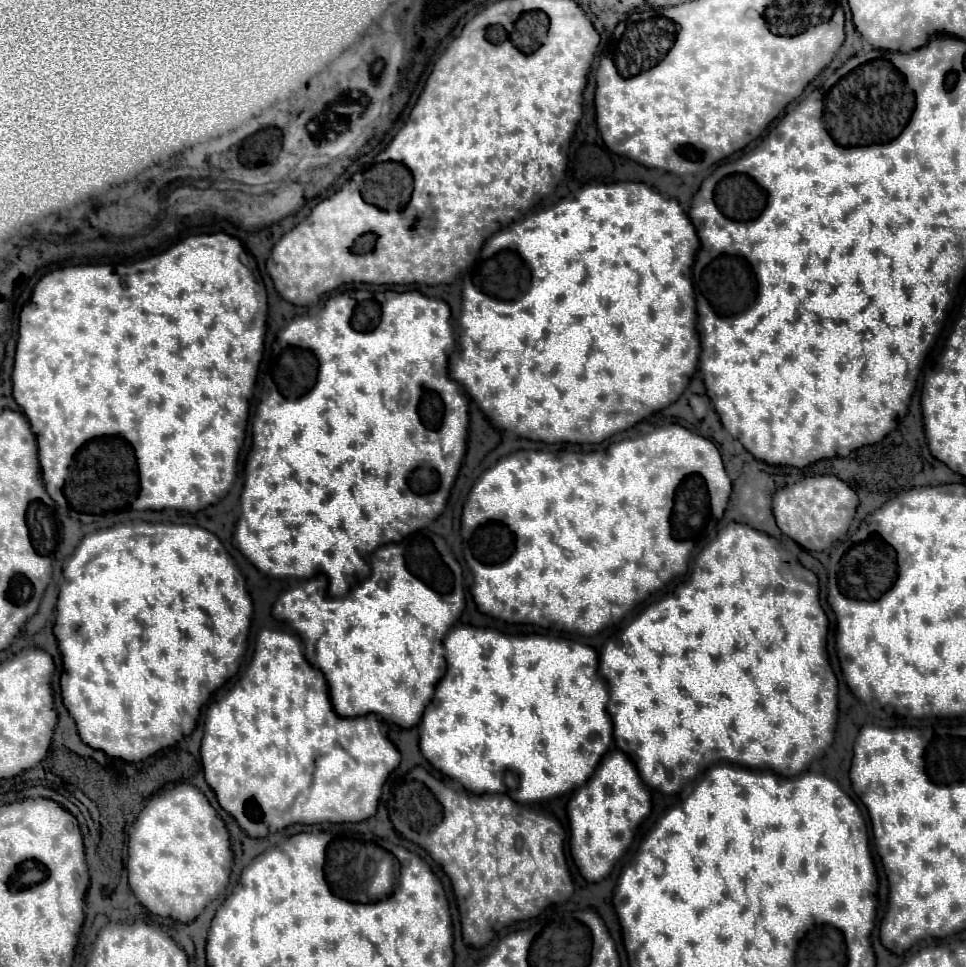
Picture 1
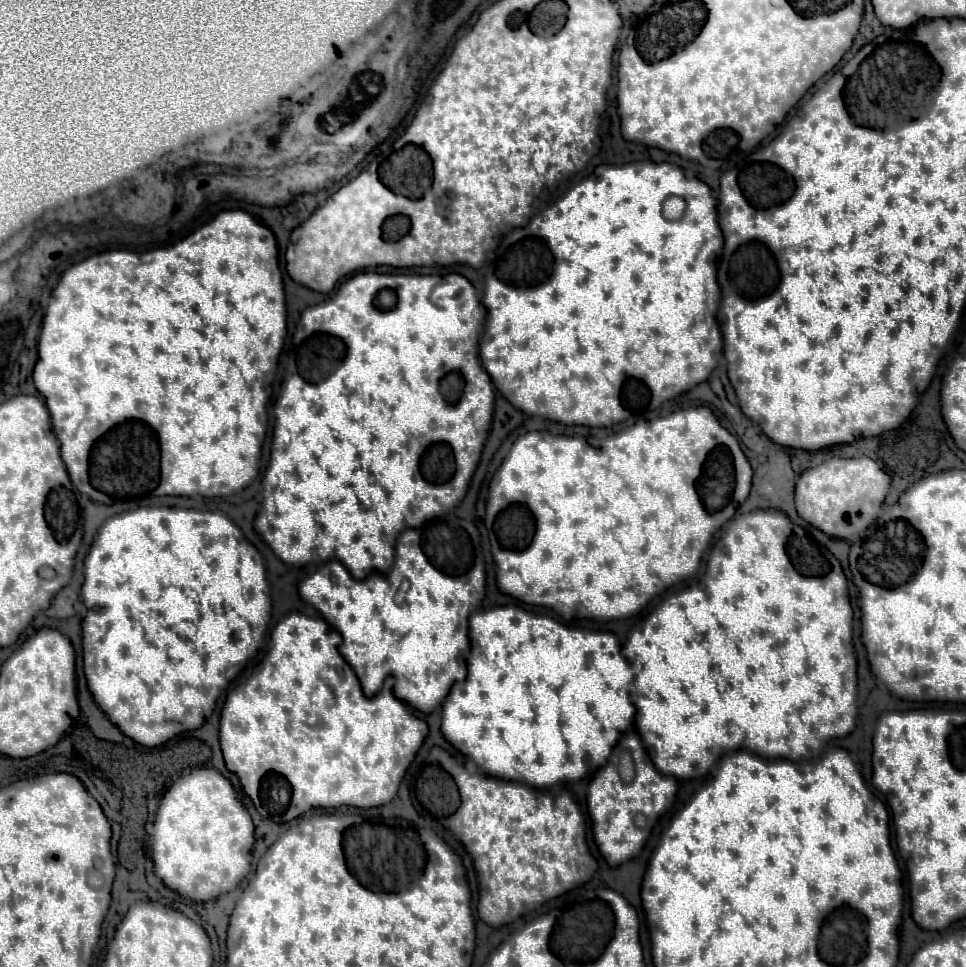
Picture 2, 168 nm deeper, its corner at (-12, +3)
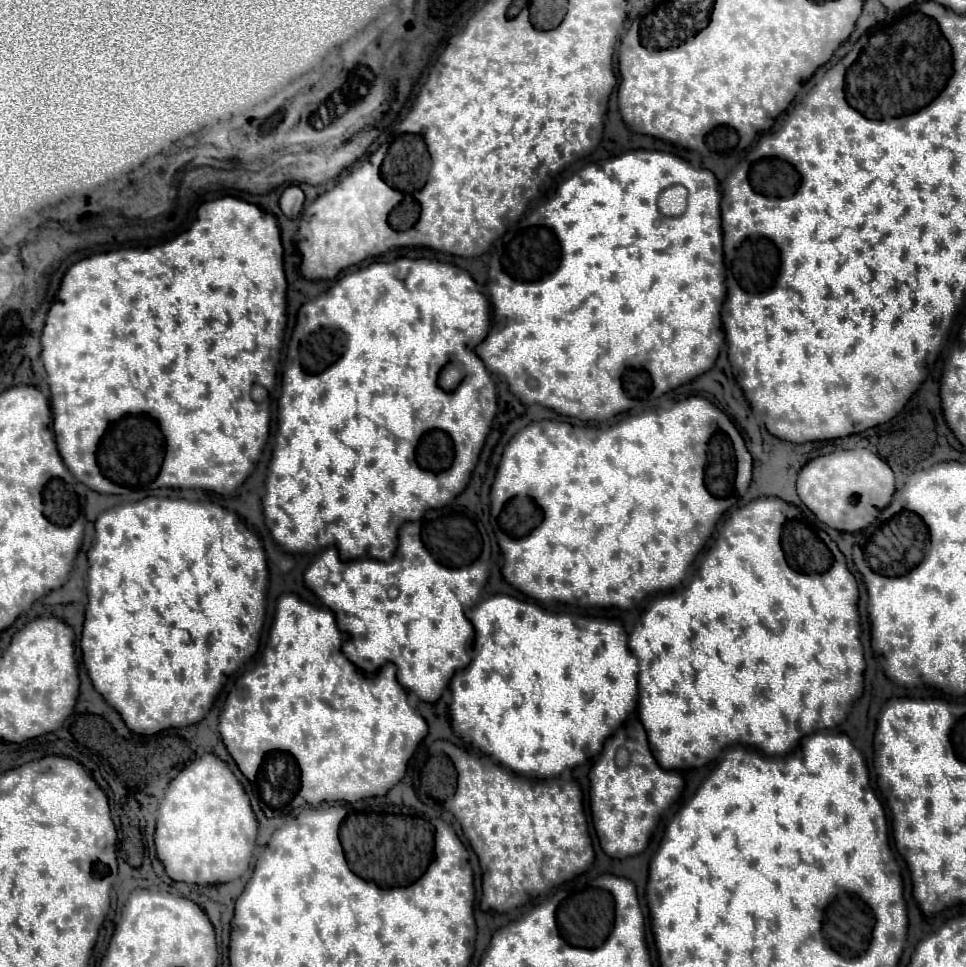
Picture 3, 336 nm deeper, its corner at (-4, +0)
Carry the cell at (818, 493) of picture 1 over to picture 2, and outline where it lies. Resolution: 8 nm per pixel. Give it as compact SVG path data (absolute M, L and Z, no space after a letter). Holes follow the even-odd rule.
M831 457L821 465L807 469L795 485L797 513L823 533L839 539L853 539L863 533L883 507L885 495L891 487L891 475L869 457Z

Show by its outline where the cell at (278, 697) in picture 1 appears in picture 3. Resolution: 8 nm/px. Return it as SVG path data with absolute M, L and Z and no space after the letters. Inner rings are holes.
M283 596L261 664L243 674L227 694L219 734L229 756L259 794L263 814L273 818L305 804L385 796L405 776L409 758L427 734L427 724L407 704L407 692L399 686L393 664L385 664L375 678L361 676L341 652L341 632L333 612L305 604L297 596ZM311 754L323 754L323 758L315 760Z

